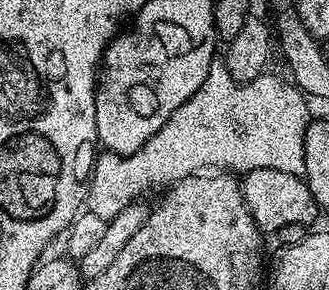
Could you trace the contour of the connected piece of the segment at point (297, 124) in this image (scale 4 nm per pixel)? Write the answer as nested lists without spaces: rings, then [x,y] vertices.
[[[216,61],[211,64],[209,77],[137,149],[137,153],[132,155],[113,155],[103,153],[95,160],[95,168],[91,170],[91,178],[87,184],[87,197],[85,200],[86,210],[97,213],[97,217],[110,220],[123,209],[131,204],[138,204],[146,191],[151,191],[154,187],[166,189],[172,183],[181,181],[190,175],[198,175],[208,169],[218,169],[223,173],[246,173],[253,169],[281,169],[281,173],[293,173],[302,177],[305,173],[305,129],[313,112],[307,108],[309,104],[308,96],[304,95],[294,82],[286,78],[278,79],[272,73],[264,73],[257,76],[251,83],[237,83],[235,78],[229,73],[226,62]]]

